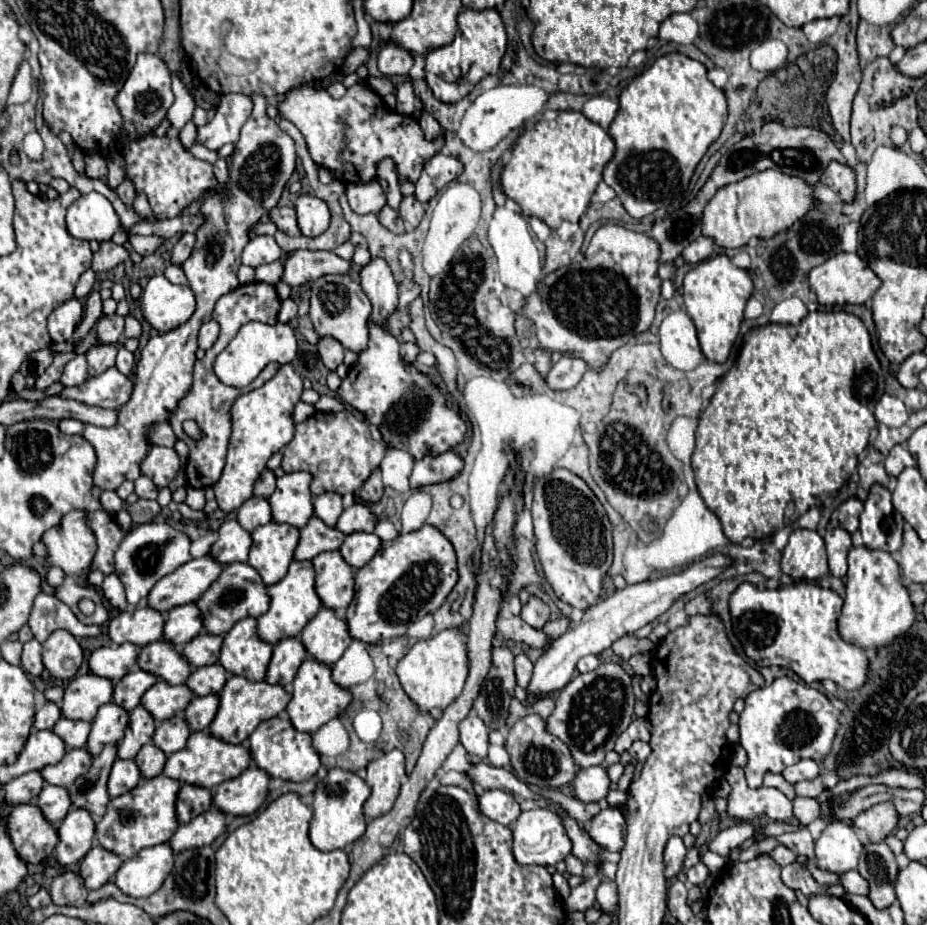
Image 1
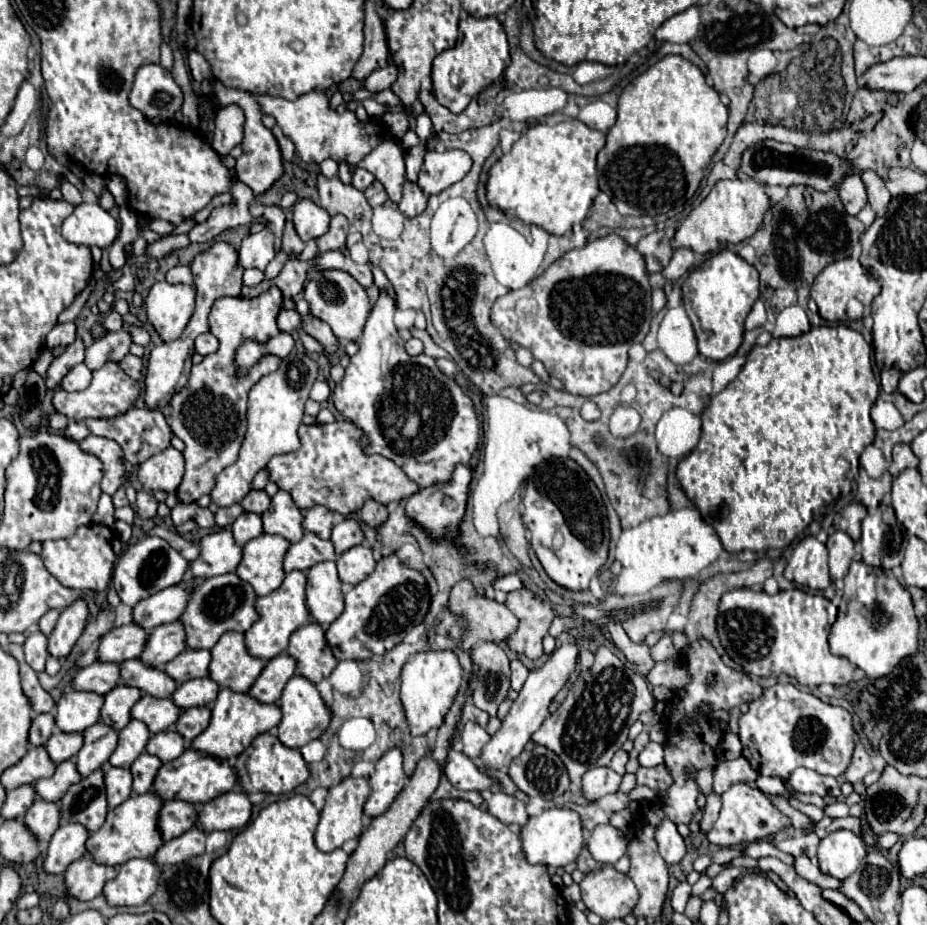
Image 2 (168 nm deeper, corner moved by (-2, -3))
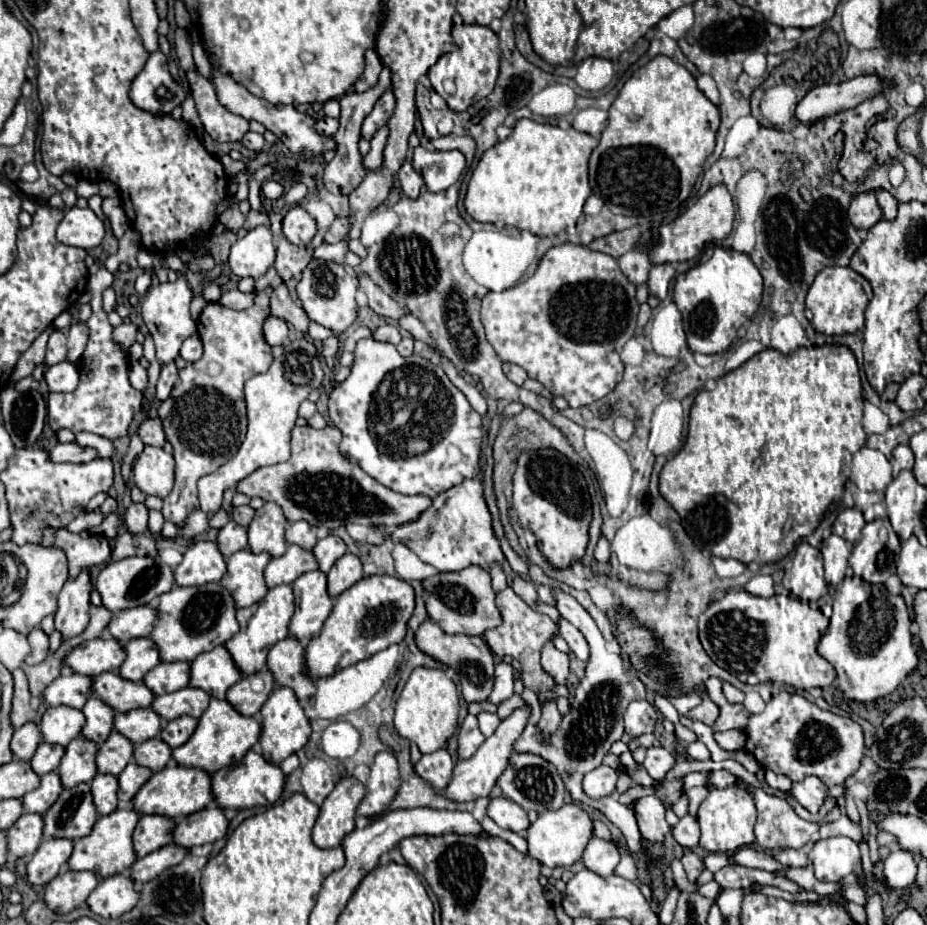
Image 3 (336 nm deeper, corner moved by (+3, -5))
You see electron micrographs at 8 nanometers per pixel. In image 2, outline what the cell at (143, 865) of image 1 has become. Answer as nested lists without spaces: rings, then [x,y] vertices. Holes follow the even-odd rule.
[[[132,859],[116,869],[116,877],[104,885],[102,895],[110,907],[138,907],[146,903],[158,887],[160,869],[148,859]]]

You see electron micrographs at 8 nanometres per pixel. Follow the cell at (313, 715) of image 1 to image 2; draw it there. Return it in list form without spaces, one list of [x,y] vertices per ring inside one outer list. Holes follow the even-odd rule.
[[[294,675],[286,683],[280,697],[280,709],[282,709],[282,721],[278,723],[278,739],[290,749],[300,749],[308,741],[318,739],[330,723],[330,709],[324,705],[316,685],[312,685],[310,681],[304,681],[304,677]]]

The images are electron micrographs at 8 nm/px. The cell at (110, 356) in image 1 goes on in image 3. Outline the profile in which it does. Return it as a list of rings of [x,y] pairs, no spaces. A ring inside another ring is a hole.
[[[123,323],[113,329],[113,341],[121,347],[121,351],[127,351],[135,341],[135,333],[137,333],[137,327],[133,323],[129,323],[129,325]]]

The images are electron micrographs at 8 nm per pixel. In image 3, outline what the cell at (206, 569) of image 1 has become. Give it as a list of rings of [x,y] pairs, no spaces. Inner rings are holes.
[[[131,607],[127,611],[117,611],[109,623],[109,633],[119,639],[121,643],[127,643],[135,637],[149,637],[157,621],[157,607]]]

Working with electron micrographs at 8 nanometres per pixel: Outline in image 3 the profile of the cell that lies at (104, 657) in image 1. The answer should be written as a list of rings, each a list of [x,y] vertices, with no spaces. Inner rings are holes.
[[[75,673],[67,677],[61,675],[43,691],[43,697],[51,707],[69,705],[81,709],[83,703],[87,703],[91,697],[91,677]]]

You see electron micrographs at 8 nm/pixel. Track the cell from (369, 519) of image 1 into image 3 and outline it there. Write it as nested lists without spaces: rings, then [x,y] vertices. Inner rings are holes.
[[[329,535],[329,537],[321,539],[321,541],[317,541],[317,545],[315,545],[315,549],[313,549],[313,555],[315,555],[317,561],[319,561],[319,571],[329,573],[329,569],[333,567],[333,563],[335,563],[339,557],[343,557],[345,551],[347,551],[347,545],[345,545],[345,541],[343,541],[341,537],[337,537],[337,535]]]

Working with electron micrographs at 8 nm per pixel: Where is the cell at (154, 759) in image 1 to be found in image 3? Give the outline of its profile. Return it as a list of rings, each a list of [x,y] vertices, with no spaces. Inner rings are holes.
[[[131,761],[119,775],[119,807],[121,809],[129,809],[131,807],[131,799],[135,797],[135,791],[139,791],[139,787],[151,777],[151,769],[149,767],[139,767],[135,761]]]

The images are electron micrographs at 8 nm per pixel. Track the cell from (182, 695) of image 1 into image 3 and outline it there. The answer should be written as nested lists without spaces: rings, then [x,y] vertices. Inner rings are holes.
[[[151,707],[115,713],[115,729],[133,743],[141,743],[161,733],[161,717]]]

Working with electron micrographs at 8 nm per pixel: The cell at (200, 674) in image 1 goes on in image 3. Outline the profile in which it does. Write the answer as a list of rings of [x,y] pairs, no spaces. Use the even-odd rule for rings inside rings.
[[[183,687],[173,693],[165,693],[153,699],[151,709],[159,713],[163,719],[177,719],[181,715],[191,715],[191,717],[201,717],[209,705],[209,695],[203,689],[197,687]]]

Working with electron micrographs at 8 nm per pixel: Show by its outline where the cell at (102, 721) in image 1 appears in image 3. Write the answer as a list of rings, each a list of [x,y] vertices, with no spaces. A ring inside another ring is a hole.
[[[79,735],[67,745],[65,757],[61,759],[59,765],[61,783],[65,789],[71,789],[79,783],[91,783],[91,779],[97,775],[97,767],[95,767],[97,751],[99,745],[91,743],[89,739],[83,739],[83,735]]]

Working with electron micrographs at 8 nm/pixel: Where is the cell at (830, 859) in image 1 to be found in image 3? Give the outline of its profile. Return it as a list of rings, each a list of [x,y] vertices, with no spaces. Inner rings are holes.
[[[829,837],[815,843],[809,855],[815,877],[821,881],[841,881],[847,875],[851,875],[859,861],[859,847],[849,837]]]

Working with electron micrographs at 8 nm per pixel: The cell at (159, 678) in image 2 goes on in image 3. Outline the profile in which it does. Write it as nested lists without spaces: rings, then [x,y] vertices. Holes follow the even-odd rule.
[[[113,671],[97,675],[93,681],[93,691],[97,697],[109,703],[115,711],[149,707],[155,699],[151,689],[143,681],[131,683],[129,679],[123,679],[119,673],[113,673]]]

